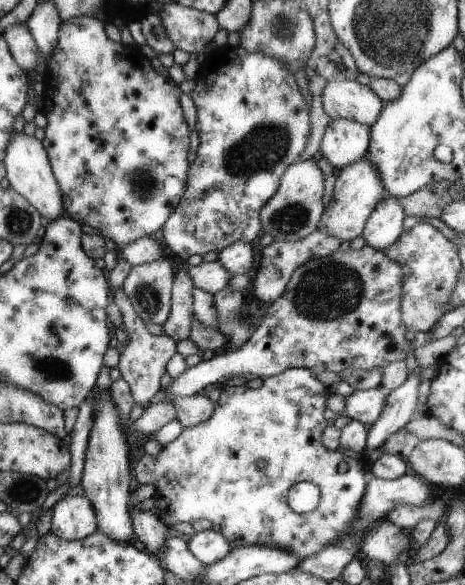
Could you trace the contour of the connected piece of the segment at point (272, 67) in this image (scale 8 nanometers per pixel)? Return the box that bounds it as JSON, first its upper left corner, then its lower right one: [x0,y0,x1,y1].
[162,46,312,260]

